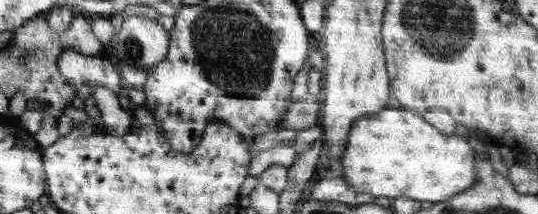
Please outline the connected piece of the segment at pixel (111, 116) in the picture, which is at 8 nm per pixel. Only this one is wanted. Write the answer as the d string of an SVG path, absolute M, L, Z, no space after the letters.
M99 86L93 88L91 98L97 104L99 118L103 120L105 131L123 137L131 131L133 107L129 110L123 109L118 102L118 96L119 94Z

